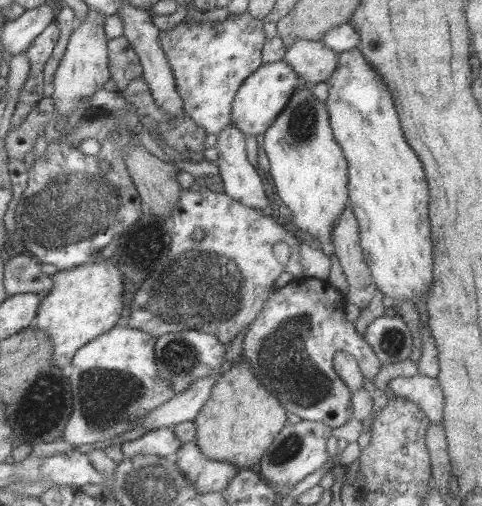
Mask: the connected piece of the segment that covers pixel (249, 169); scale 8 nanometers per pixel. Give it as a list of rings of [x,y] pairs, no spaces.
[[[228,125],[226,129],[222,129],[218,133],[214,147],[218,149],[216,163],[219,167],[219,175],[224,183],[224,192],[229,194],[230,197],[236,198],[242,205],[261,210],[270,206],[270,200],[268,200],[264,184],[262,184],[262,177],[260,177],[258,170],[248,162],[248,157],[246,157],[246,135],[244,135],[244,132],[234,125]]]

